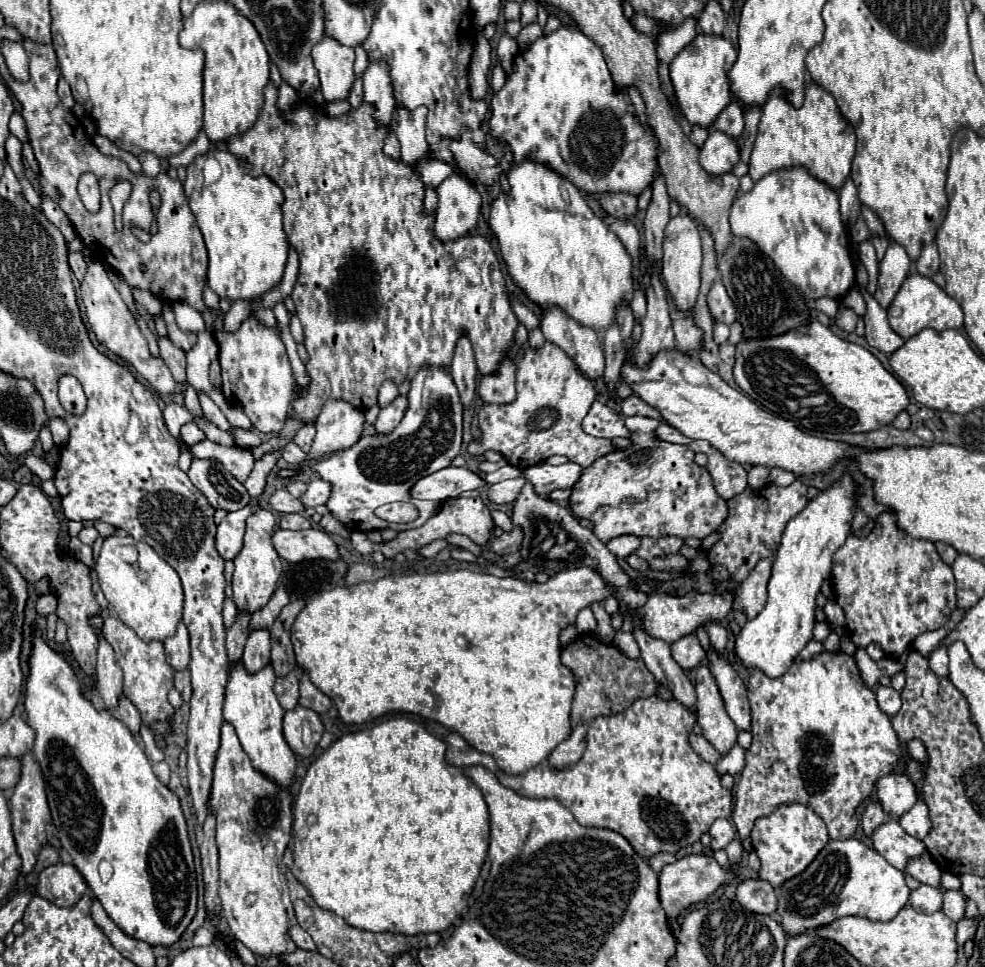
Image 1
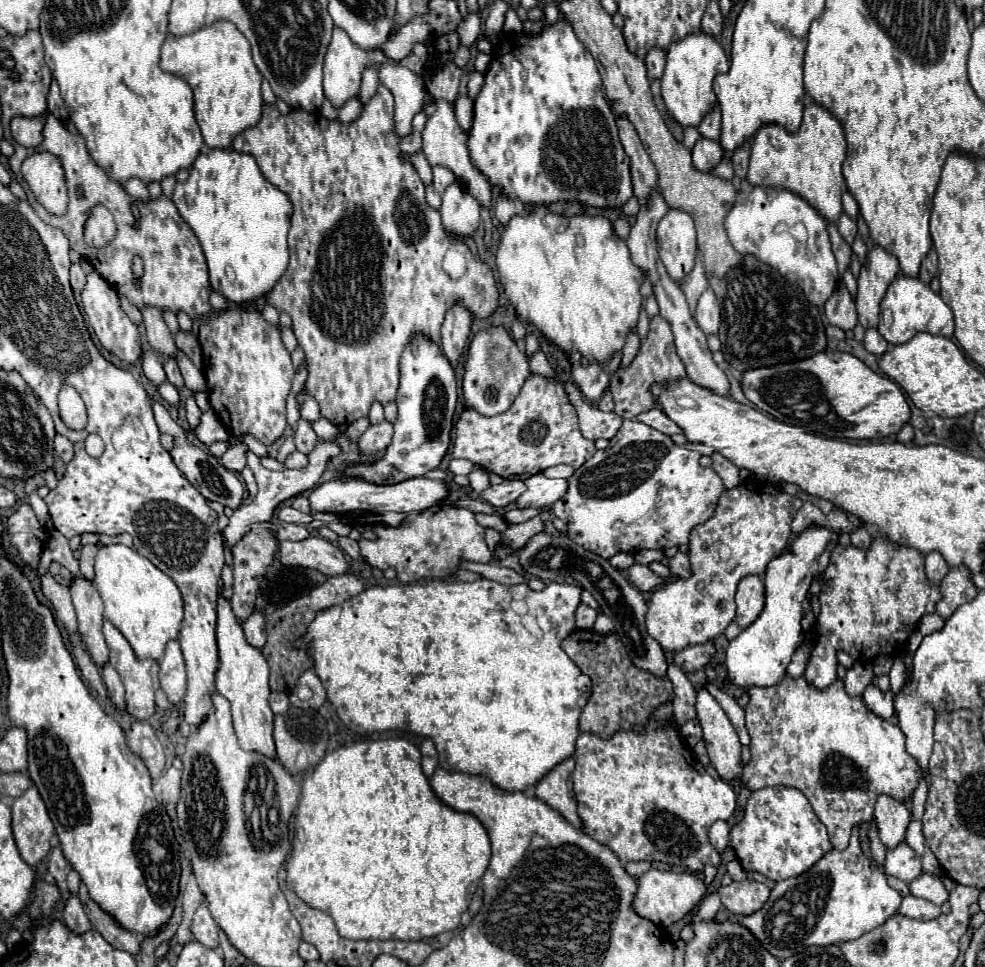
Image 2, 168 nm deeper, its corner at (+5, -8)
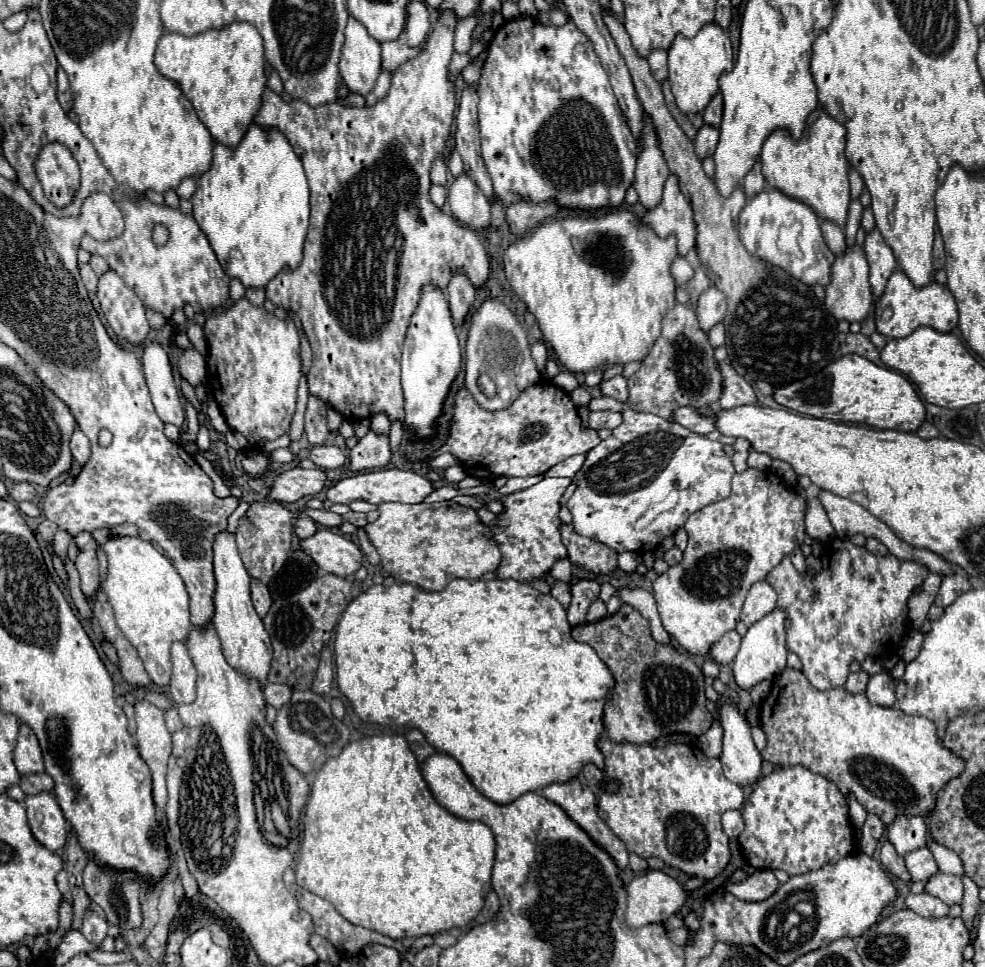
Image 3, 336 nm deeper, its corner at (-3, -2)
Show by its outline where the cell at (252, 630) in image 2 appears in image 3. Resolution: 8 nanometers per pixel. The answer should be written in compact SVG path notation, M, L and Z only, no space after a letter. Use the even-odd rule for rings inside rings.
M252 580L252 604L254 604L260 618L264 618L268 608L272 606L272 598L270 598L266 584L260 584L258 580Z

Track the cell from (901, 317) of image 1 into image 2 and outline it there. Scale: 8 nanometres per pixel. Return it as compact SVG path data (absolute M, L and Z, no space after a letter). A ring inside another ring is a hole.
M898 274L882 300L882 316L880 316L878 330L892 346L908 342L918 332L930 332L930 334L950 338L954 334L954 314L944 304L944 300L930 290L928 284L920 282L918 278L908 278L904 274ZM888 312L892 316L890 322L888 322Z

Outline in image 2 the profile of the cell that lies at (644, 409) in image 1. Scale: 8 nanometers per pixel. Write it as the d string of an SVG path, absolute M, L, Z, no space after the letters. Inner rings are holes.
M652 408L652 410L640 412L640 414L636 416L636 420L642 422L642 424L648 424L650 428L660 430L662 434L668 434L668 436L682 432L682 430L680 430L680 428L678 428L670 418L668 418L668 416L664 416L664 412L662 412L660 408Z

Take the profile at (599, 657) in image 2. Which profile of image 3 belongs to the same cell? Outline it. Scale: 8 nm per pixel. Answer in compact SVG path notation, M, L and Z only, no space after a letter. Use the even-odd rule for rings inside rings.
M628 604L598 622L572 628L578 642L590 644L614 674L616 688L604 706L606 736L612 742L650 744L668 734L702 736L712 714L706 710L704 674L688 654L678 652L670 644L658 644L652 638L648 620Z

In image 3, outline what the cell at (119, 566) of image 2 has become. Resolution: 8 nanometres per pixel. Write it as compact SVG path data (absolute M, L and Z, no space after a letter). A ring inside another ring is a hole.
M130 536L110 538L102 548L108 556L108 576L102 584L102 592L112 604L116 624L138 650L152 682L164 686L170 682L172 672L170 646L176 640L186 642L192 626L184 582L168 558L146 540Z

